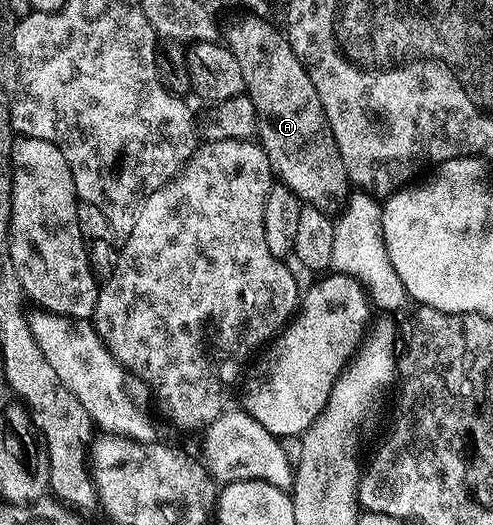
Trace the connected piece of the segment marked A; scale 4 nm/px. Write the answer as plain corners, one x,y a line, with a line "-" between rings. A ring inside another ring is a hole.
244,21
231,27
228,48
236,55
236,63
240,63
240,72
244,75
246,88
245,96
250,97
252,107
256,107
258,116
256,137
268,155
271,174
281,184
287,185
303,203
327,211
337,210
348,193
344,159
334,142
316,87
312,87
312,81
308,79
305,67
300,63
300,59
296,59
285,36
279,30
277,33
264,21

